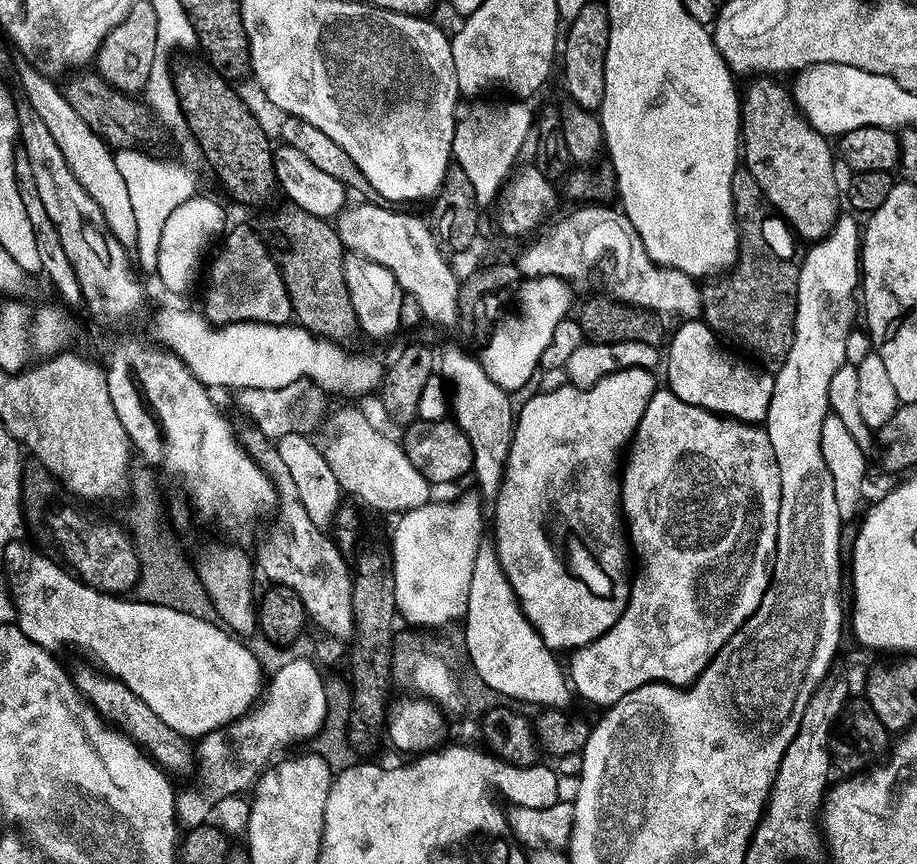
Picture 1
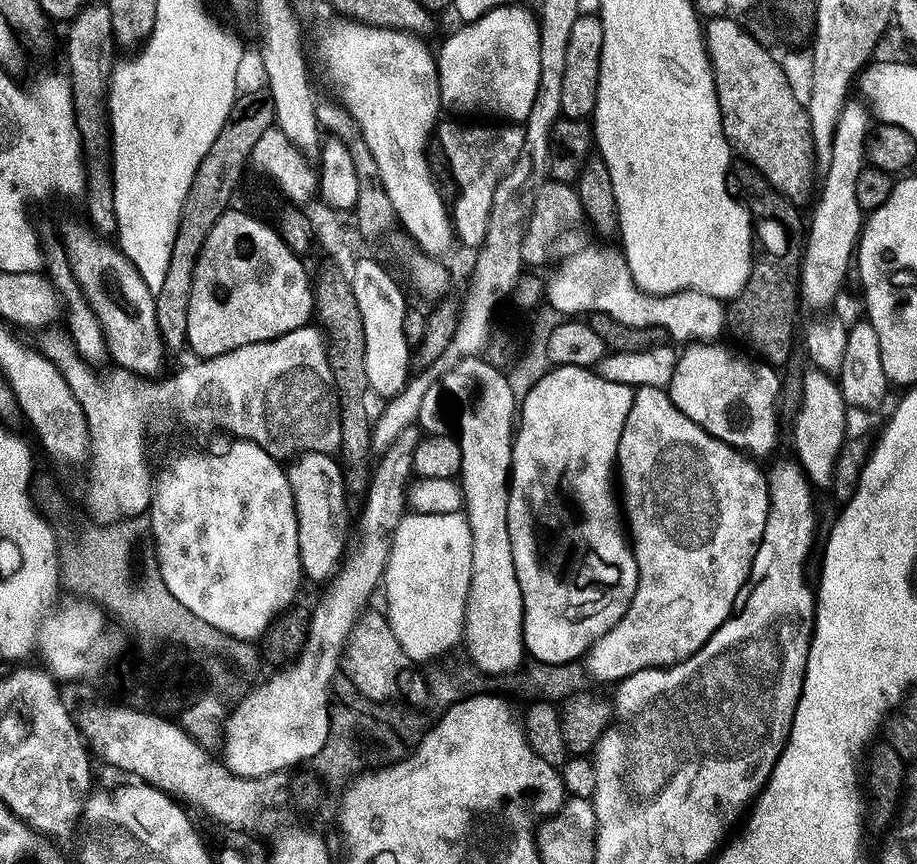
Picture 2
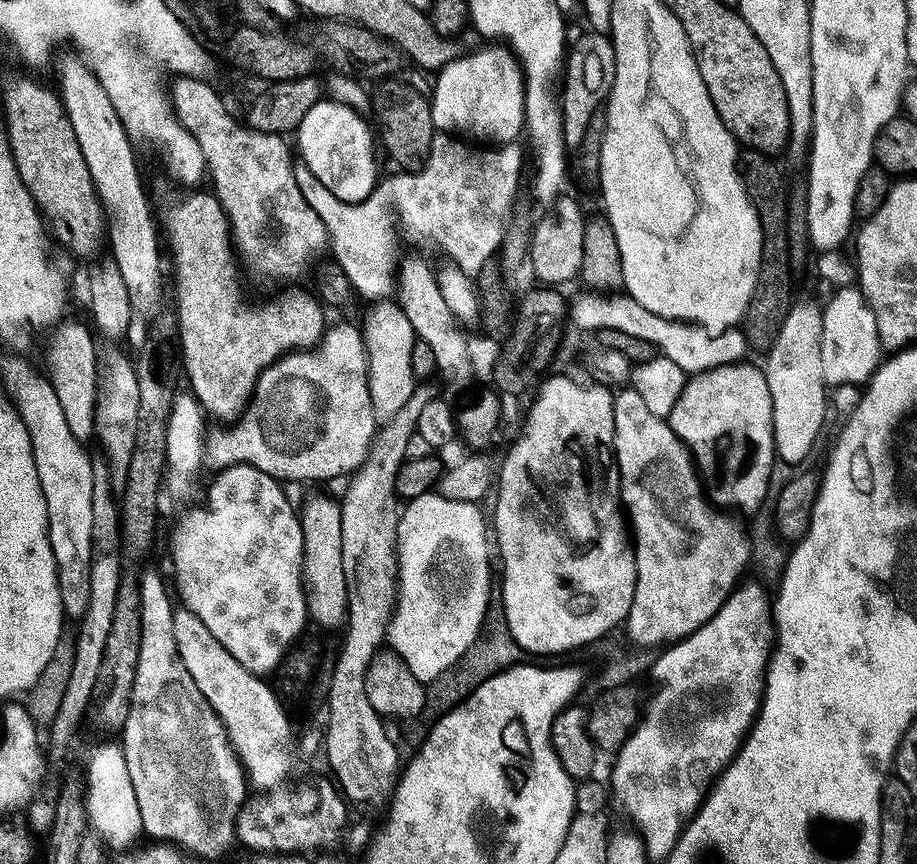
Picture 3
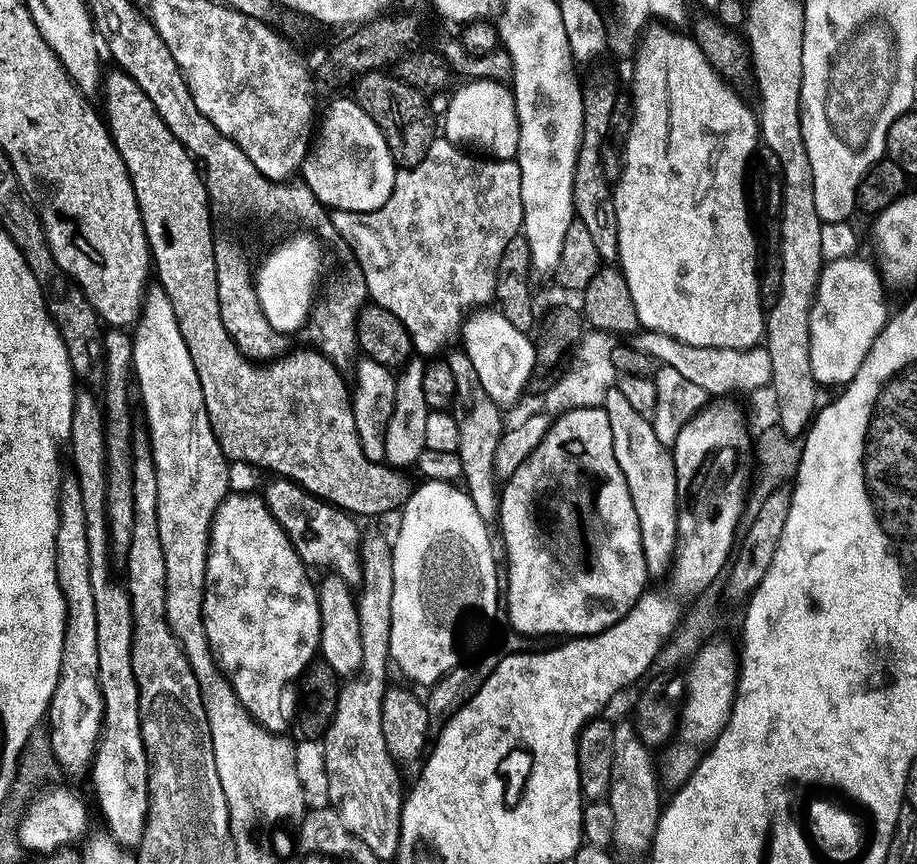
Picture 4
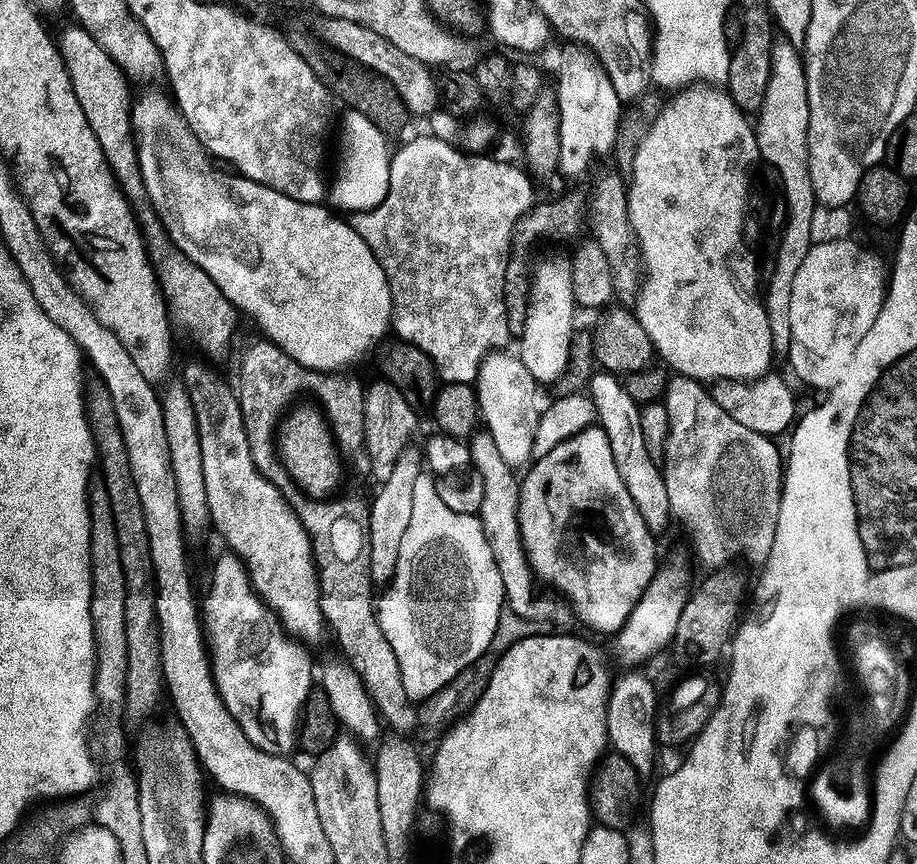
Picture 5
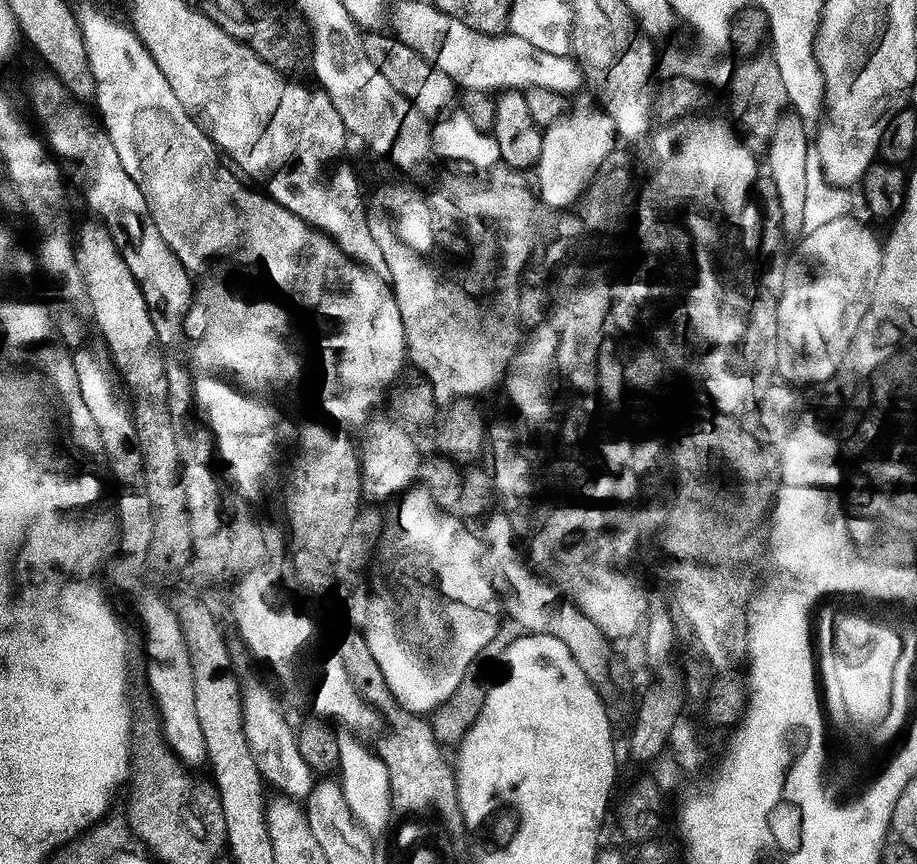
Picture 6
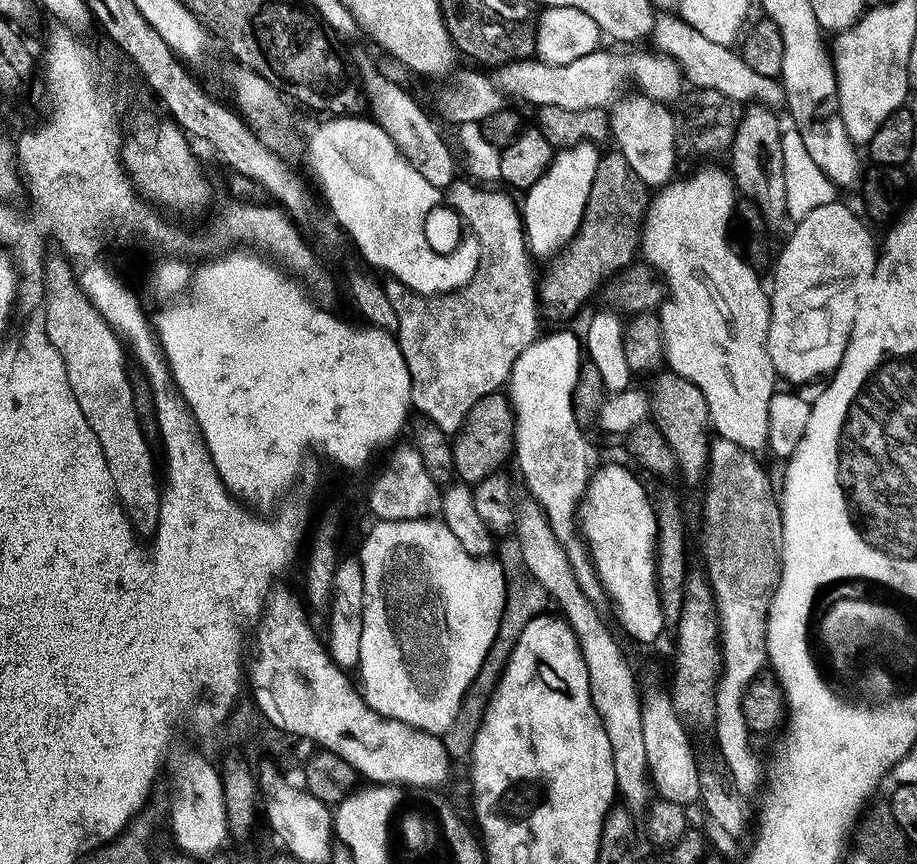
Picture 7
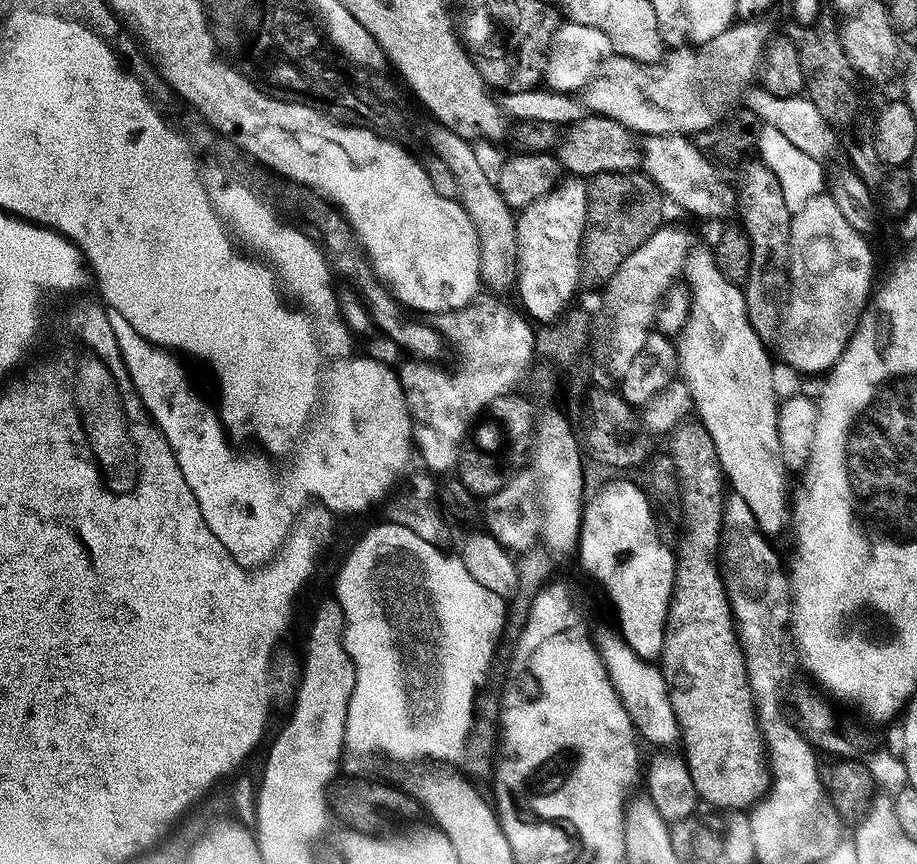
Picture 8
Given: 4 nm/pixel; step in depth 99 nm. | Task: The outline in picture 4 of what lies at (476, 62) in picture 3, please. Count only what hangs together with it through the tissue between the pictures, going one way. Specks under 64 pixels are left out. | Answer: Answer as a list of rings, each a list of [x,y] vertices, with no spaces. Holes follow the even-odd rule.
[[[469,79],[462,84],[448,100],[448,109],[444,112],[443,139],[457,146],[481,148],[476,150],[498,160],[513,159],[518,150],[518,118],[511,87],[490,79]]]

